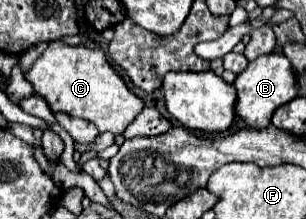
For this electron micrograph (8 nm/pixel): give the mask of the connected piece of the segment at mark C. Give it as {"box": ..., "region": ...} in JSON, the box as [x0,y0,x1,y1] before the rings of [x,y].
{"box":[25,42,143,134],"region":[[[49,42],[47,50],[25,72],[25,80],[33,86],[35,96],[41,96],[49,104],[53,114],[65,112],[89,120],[99,128],[99,132],[121,134],[143,108],[143,100],[125,86],[103,50]]]}

